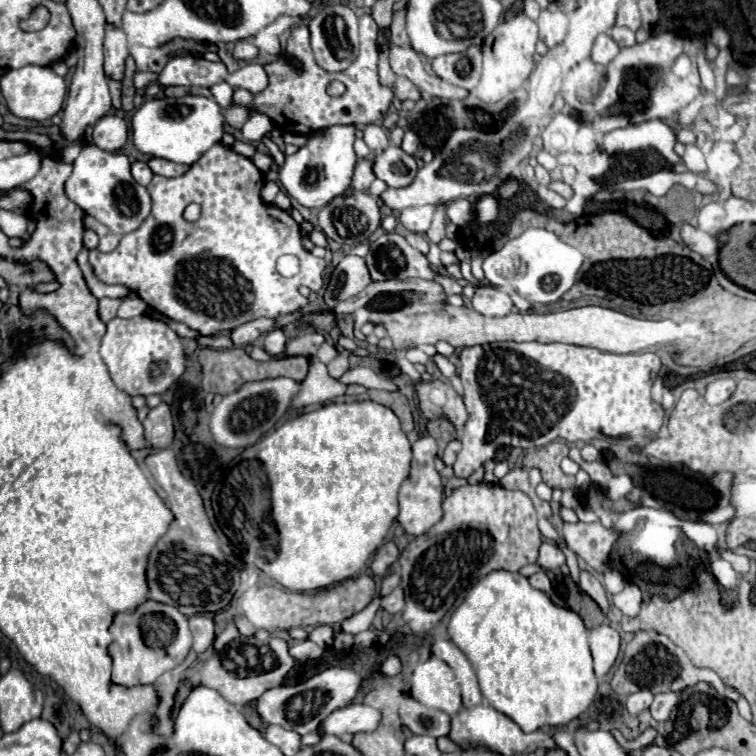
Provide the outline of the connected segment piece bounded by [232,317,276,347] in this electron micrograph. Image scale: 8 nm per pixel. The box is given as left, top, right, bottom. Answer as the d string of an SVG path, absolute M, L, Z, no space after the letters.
M268 317L248 321L248 323L244 323L232 331L232 341L236 347L246 347L248 343L254 343L262 333L268 333L274 327L274 323L276 321L268 319Z

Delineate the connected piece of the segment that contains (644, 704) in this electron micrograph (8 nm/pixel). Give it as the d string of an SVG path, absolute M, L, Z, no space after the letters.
M640 691L640 693L632 693L632 695L628 695L628 711L630 711L632 715L642 713L644 709L650 707L652 697L654 697L654 695L652 695L650 691Z

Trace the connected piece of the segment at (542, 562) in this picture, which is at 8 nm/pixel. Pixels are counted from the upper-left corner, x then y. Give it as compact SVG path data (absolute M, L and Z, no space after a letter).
M542 543L542 547L540 547L540 559L538 559L538 565L542 567L542 569L558 569L562 563L566 561L566 557L564 557L564 553L562 553L562 549L558 547L558 545L554 545L554 543Z

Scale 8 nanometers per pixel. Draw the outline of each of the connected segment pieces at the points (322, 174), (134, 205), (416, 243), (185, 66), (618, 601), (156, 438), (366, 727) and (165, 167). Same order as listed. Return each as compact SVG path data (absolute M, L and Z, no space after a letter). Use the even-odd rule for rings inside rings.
M346 125L328 127L322 135L310 135L308 145L298 149L298 153L286 157L286 163L278 173L284 191L290 197L294 197L300 205L310 209L320 209L334 197L342 195L350 187L352 171L358 161L352 145L354 145L354 127ZM334 143L344 143L344 151L340 153L340 147L334 147Z
M88 145L80 151L72 163L72 175L64 183L64 193L86 215L92 215L116 235L138 229L150 213L150 195L146 187L138 185L130 175L130 159L124 153L108 153L96 145Z
M408 233L406 235L406 239L408 239L408 243L414 247L414 249L418 249L420 253L424 253L424 255L428 255L428 249L430 249L430 243L428 243L428 239L424 237L424 235L416 235L416 233Z
M174 57L158 75L162 87L188 85L188 87L212 87L226 79L228 71L224 63L208 63L200 57Z
M634 583L628 585L624 591L612 595L612 605L616 609L620 609L628 617L636 617L638 615L640 603L642 603L642 593L640 593L640 589Z
M160 403L158 407L150 409L148 417L144 419L144 431L146 431L146 441L154 449L166 449L172 445L174 425L172 425L170 407L166 403Z
M362 703L346 705L344 709L336 709L324 723L322 731L330 735L344 735L344 733L360 733L360 731L374 731L380 723L380 711Z
M152 157L148 161L148 165L156 175L162 175L162 177L178 177L188 171L188 165L178 165L178 163L166 161L166 159L158 159L158 157Z

